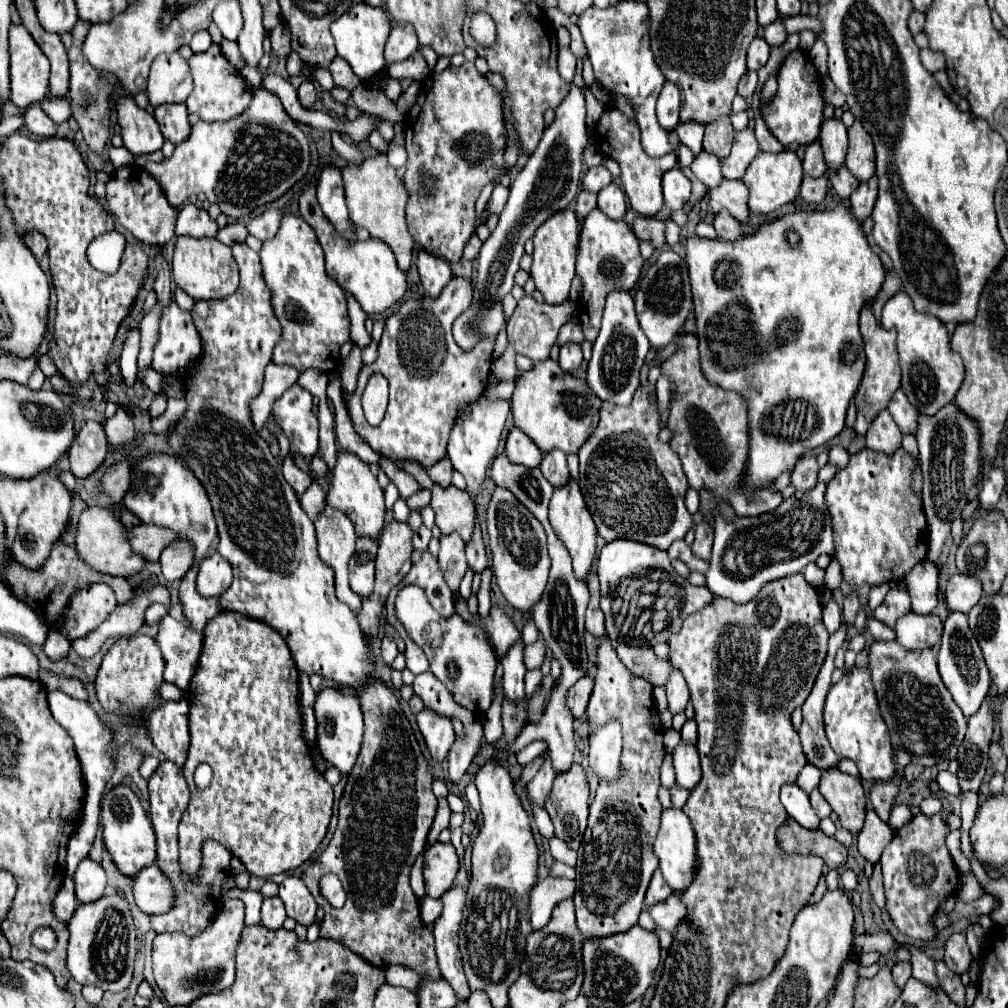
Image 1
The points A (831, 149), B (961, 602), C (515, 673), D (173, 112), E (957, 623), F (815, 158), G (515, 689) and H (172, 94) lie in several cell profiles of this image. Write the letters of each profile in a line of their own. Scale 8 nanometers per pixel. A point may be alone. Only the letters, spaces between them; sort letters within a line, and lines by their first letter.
A
B
C G
D
E
F
H

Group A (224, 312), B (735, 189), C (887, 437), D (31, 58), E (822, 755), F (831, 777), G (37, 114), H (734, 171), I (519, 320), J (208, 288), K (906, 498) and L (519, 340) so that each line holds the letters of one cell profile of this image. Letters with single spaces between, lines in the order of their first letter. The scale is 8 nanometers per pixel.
A
B
C
D
E
F
G
H
I L
J
K

